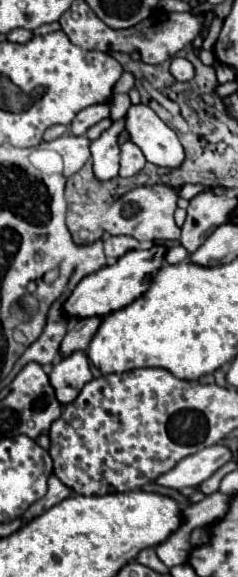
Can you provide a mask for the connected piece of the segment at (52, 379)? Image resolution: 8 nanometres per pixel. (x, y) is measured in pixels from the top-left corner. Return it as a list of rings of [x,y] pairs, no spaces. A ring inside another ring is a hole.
[[[75,351],[73,355],[61,359],[53,365],[49,373],[49,383],[55,389],[55,397],[61,405],[69,405],[75,401],[85,383],[93,379],[89,369],[89,359],[83,351]]]

